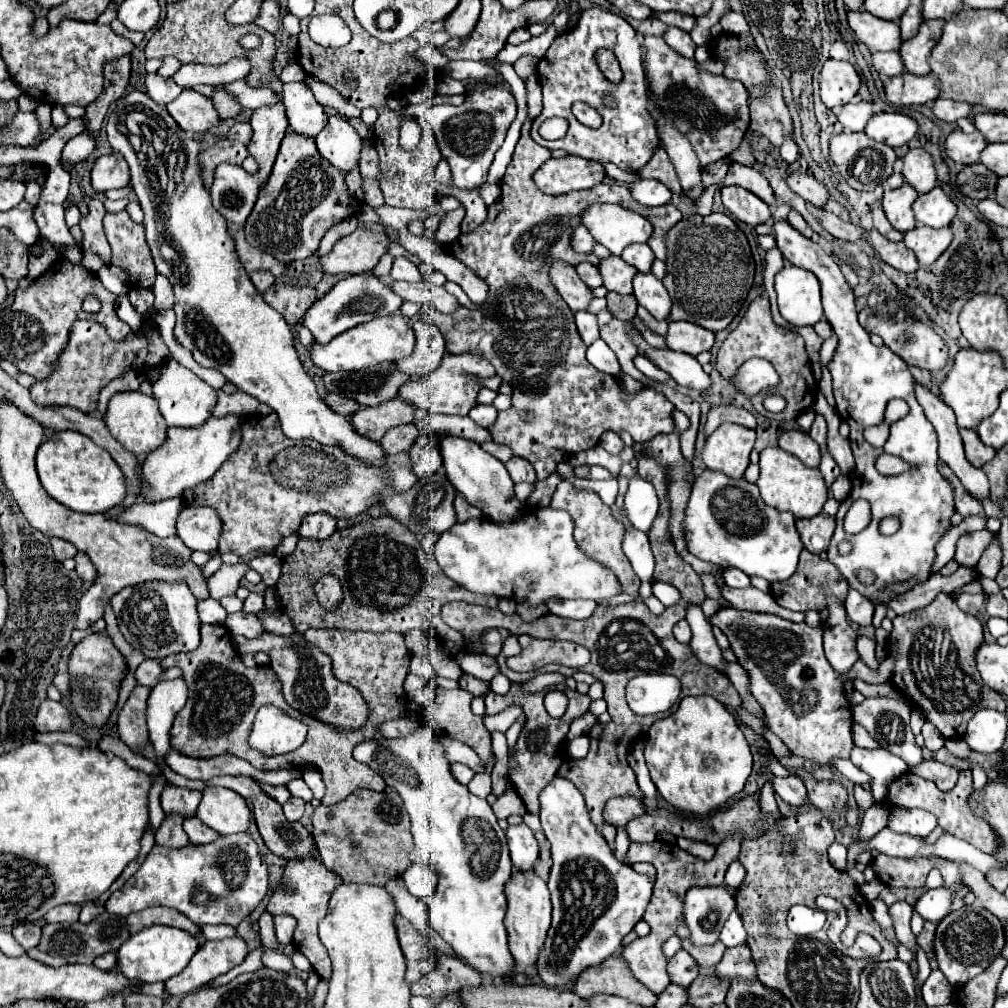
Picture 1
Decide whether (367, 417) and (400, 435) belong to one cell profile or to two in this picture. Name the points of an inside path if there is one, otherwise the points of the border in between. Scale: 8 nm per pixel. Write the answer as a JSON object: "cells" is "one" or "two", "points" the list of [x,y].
{"cells":"two","points":[[380,442],[383,439],[383,436],[387,433],[387,430],[390,430],[395,426],[402,426],[403,424],[414,423]]}

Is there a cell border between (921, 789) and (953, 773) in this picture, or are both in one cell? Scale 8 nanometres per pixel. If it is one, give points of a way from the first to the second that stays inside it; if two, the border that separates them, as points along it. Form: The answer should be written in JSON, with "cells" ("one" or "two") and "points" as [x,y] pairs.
{"cells":"two","points":[[910,770],[913,774],[925,778],[925,780],[935,782],[937,788],[940,788],[942,791],[949,791],[955,788],[960,771]]}

